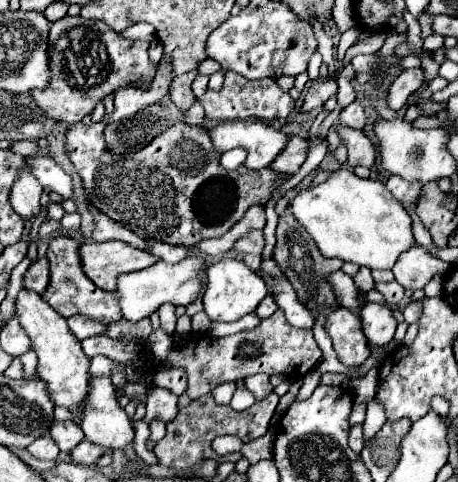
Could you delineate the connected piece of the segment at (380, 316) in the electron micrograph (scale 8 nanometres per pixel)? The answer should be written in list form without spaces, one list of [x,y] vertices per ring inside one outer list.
[[[366,304],[362,308],[362,328],[370,344],[386,346],[396,332],[396,318],[384,304]]]

